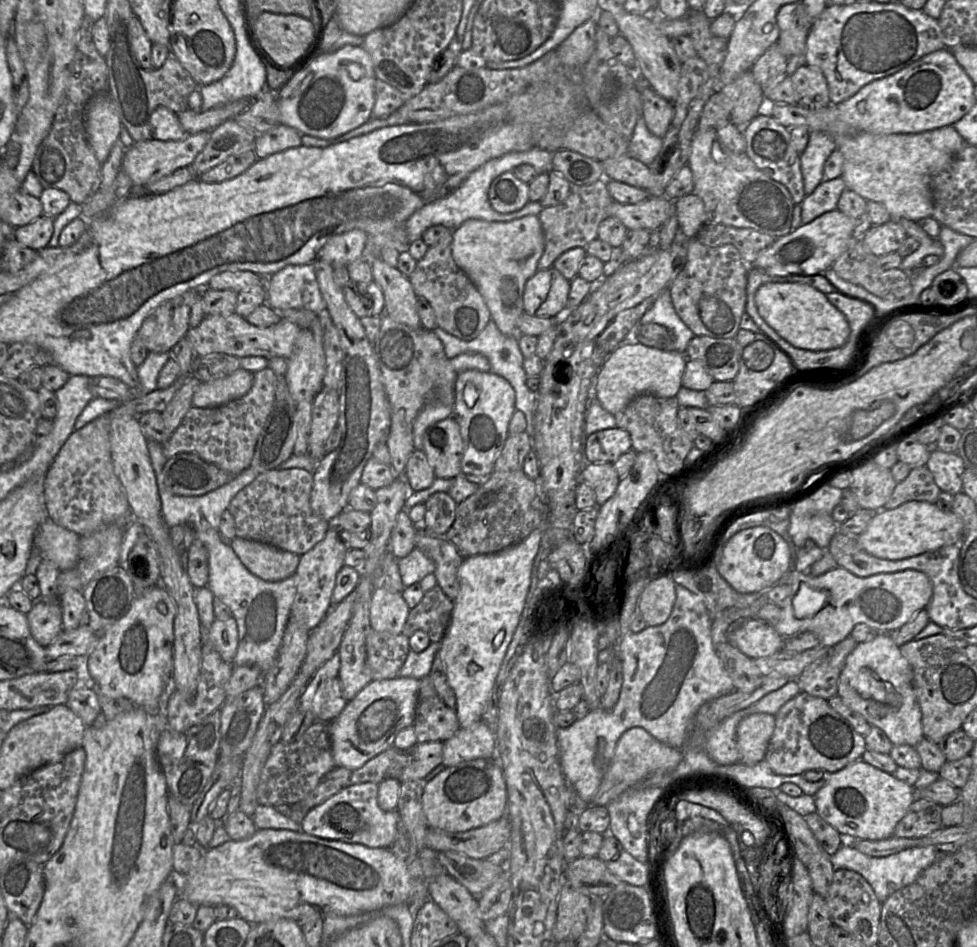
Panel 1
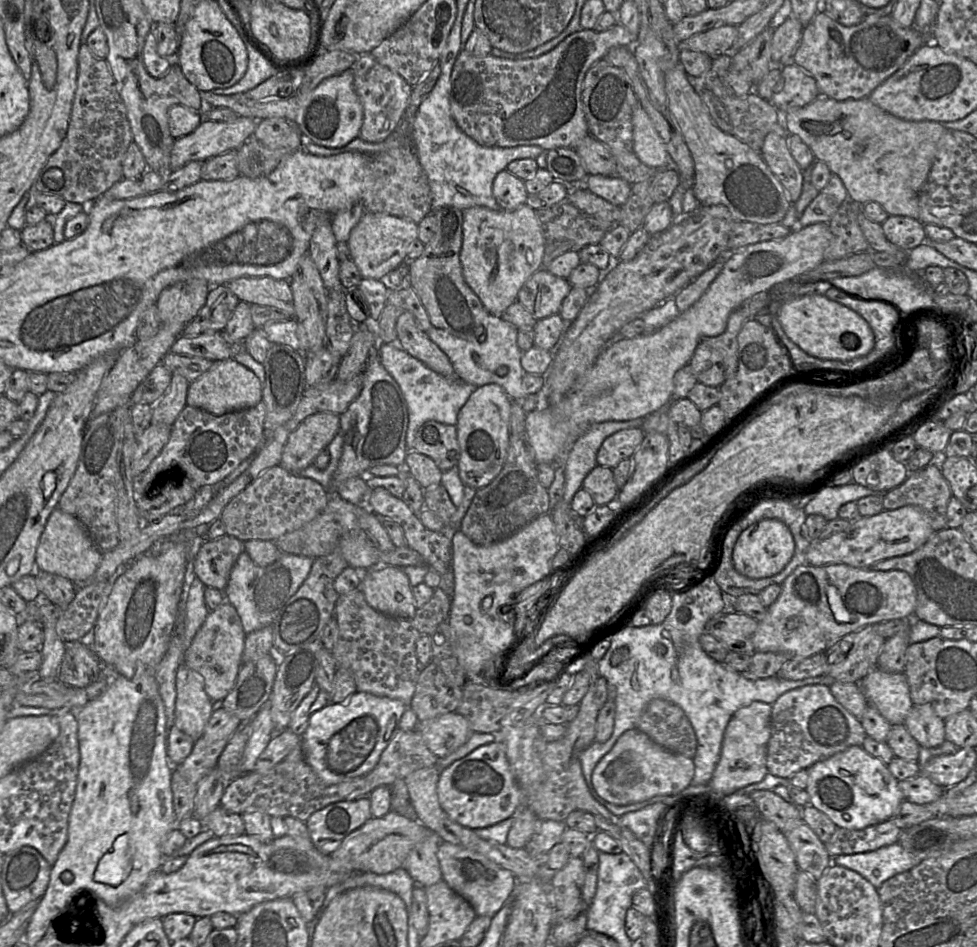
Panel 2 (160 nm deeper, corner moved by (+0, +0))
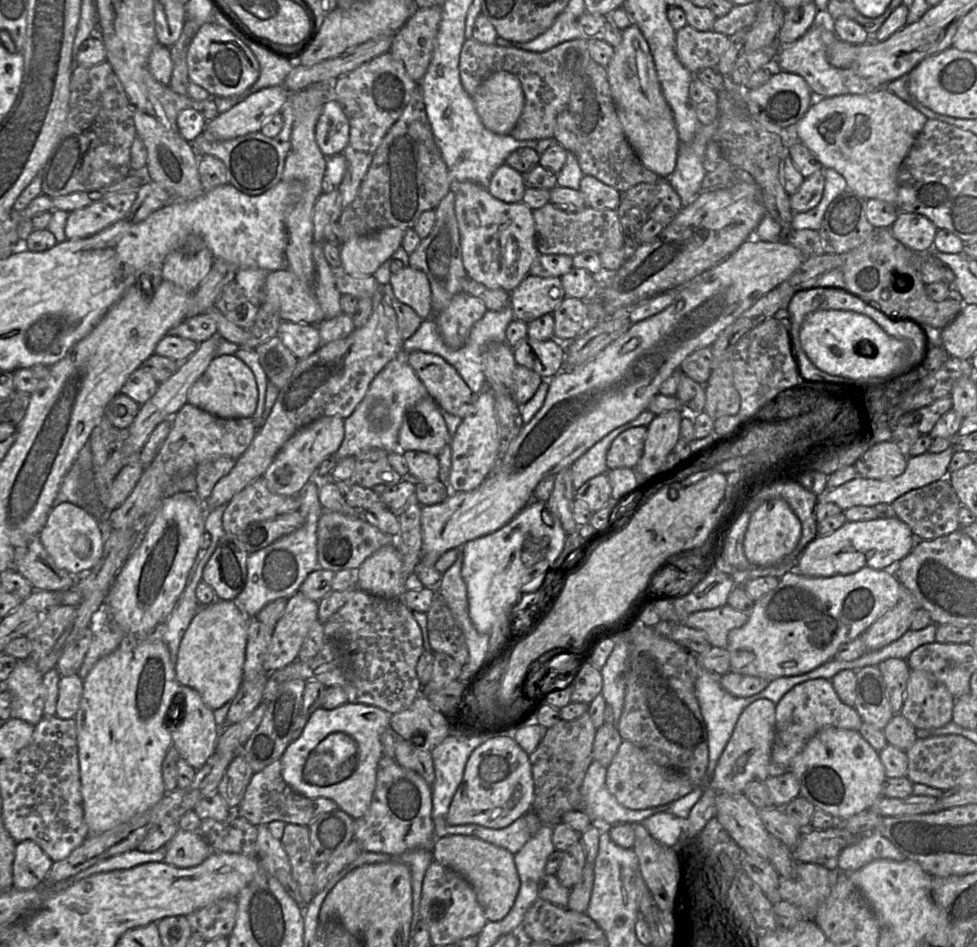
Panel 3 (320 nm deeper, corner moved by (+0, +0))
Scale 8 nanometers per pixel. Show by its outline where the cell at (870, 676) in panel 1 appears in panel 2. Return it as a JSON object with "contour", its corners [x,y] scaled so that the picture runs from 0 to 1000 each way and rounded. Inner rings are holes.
{"contour":[[[897,704],[880,719],[880,725],[888,743],[897,748],[913,767],[925,765],[928,755],[936,746],[925,710],[910,711]]]}

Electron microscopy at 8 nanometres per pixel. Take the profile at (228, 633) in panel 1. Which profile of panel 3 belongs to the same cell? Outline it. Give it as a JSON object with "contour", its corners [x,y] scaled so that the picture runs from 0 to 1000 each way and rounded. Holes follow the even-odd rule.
{"contour":[[[221,633],[204,643],[185,676],[180,716],[184,723],[201,729],[218,751],[236,741],[249,720],[254,654],[240,635]]]}

